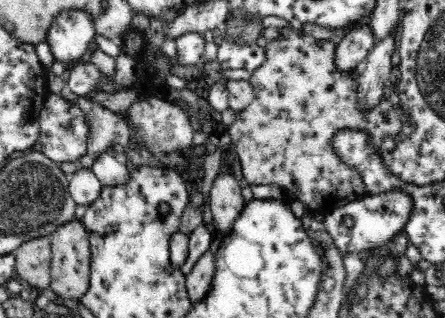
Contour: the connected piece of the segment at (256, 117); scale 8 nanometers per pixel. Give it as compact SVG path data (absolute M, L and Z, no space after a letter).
M290 25L278 28L278 30L281 33L280 37L267 41L267 46L264 49L264 51L266 51L267 59L258 69L254 69L250 72L249 81L250 84L252 84L252 87L254 87L253 102L248 105L246 109L236 113L237 118L235 121L230 126L225 127L227 129L226 132L230 134L231 146L234 147L238 154L243 179L246 179L249 184L254 185L270 185L270 183L276 183L276 185L279 185L282 188L282 191L284 191L285 199L287 201L289 199L293 201L294 205L296 205L298 209L302 209L314 215L325 216L330 213L332 209L346 205L346 203L350 201L356 201L356 199L359 199L366 194L362 174L354 171L352 166L348 166L348 164L340 160L340 156L336 154L336 150L334 150L334 146L332 146L332 137L335 137L336 133L342 131L342 129L357 129L358 131L365 131L365 133L369 135L369 139L371 139L373 149L375 149L375 151L380 151L381 153L383 150L382 139L385 135L396 135L401 133L400 130L402 129L404 122L402 117L400 117L398 109L396 109L396 107L387 100L386 96L383 96L382 99L380 99L380 103L378 103L378 105L374 105L374 107L372 107L372 109L368 109L368 111L361 111L361 109L359 109L359 103L357 100L357 91L359 86L359 83L357 83L357 77L359 75L359 70L339 71L339 69L336 69L336 64L333 61L334 55L336 55L338 42L334 40L316 40L313 36L305 34L298 35L297 31L295 31L295 29Z

